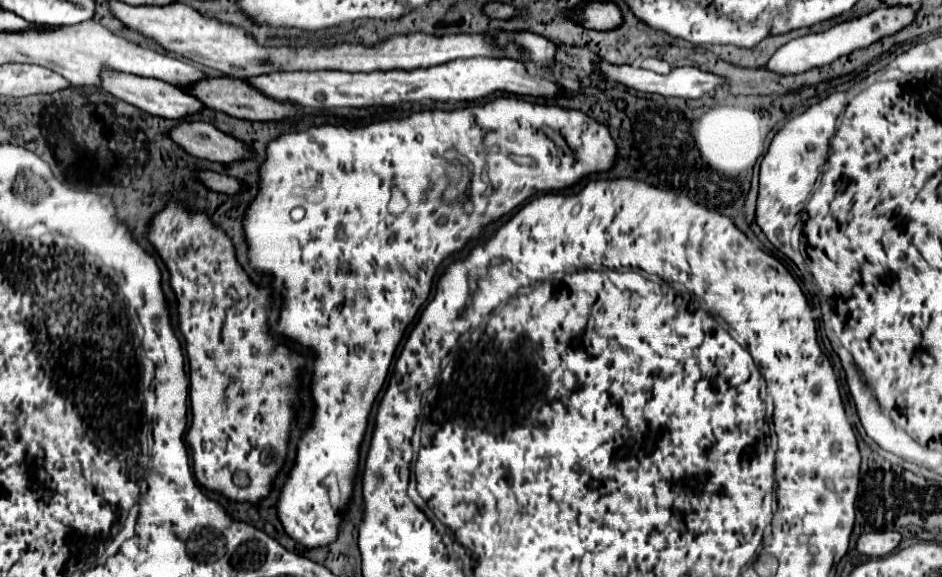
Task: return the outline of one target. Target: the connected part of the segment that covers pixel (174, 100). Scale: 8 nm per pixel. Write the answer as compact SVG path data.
M102 71L100 75L100 85L106 93L114 95L120 101L126 101L146 113L166 117L166 119L182 119L186 115L192 115L200 111L204 105L194 99L192 95L184 93L180 87L172 87L170 83L164 83L160 79L148 79L148 77L138 77L138 75L128 75L128 73L112 73L112 71Z

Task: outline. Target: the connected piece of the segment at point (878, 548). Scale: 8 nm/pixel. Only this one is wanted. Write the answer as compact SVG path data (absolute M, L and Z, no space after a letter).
M880 531L880 533L862 533L856 541L856 551L868 557L882 557L890 553L900 543L900 533Z

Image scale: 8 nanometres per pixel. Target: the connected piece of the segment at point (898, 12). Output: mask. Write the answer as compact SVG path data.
M894 5L894 7L880 7L864 17L858 17L858 19L852 19L852 21L846 21L846 23L840 23L840 25L834 25L830 27L828 31L822 31L822 33L810 33L810 35L804 35L804 37L798 37L798 39L792 39L790 43L786 43L784 47L780 47L772 59L764 65L766 71L770 73L776 73L776 75L800 75L804 71L810 71L814 67L824 67L824 65L830 65L834 63L836 59L844 57L844 55L850 55L858 49L866 49L870 47L872 43L888 37L888 35L894 35L898 31L902 31L904 27L908 27L912 23L912 19L916 19L918 15L918 5Z

